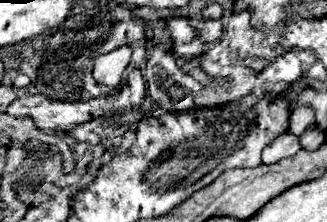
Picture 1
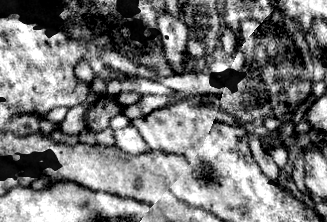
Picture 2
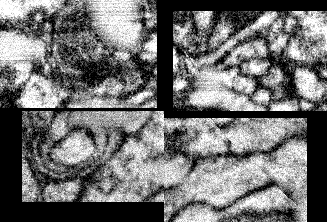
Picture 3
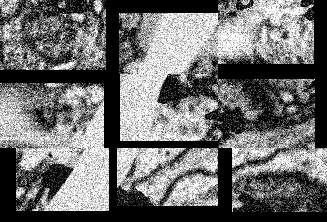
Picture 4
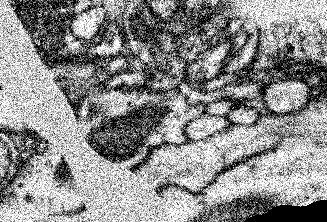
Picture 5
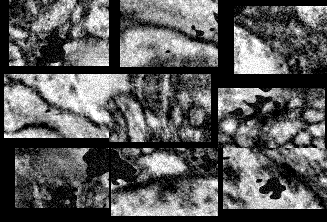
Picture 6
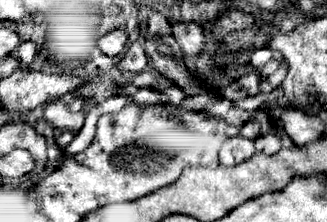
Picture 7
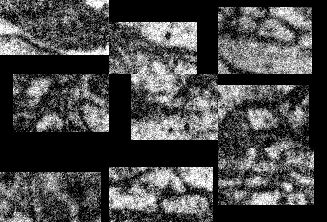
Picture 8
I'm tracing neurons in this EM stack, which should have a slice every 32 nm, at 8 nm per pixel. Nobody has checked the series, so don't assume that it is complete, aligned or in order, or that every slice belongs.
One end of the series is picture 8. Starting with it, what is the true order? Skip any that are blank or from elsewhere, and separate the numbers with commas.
8, 1, 5, 7, 3, 2, 6, 4

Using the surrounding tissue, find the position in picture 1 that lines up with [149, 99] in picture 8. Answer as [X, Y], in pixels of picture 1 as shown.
[282, 15]

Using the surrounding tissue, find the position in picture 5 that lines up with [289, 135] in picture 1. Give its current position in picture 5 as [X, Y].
[214, 115]

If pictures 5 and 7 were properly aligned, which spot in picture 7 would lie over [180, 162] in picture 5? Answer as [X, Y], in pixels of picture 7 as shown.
[203, 191]

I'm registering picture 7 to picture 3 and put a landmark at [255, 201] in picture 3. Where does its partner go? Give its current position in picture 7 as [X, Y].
[238, 216]

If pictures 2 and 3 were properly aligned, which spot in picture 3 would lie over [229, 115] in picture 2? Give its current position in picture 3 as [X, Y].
[139, 92]

